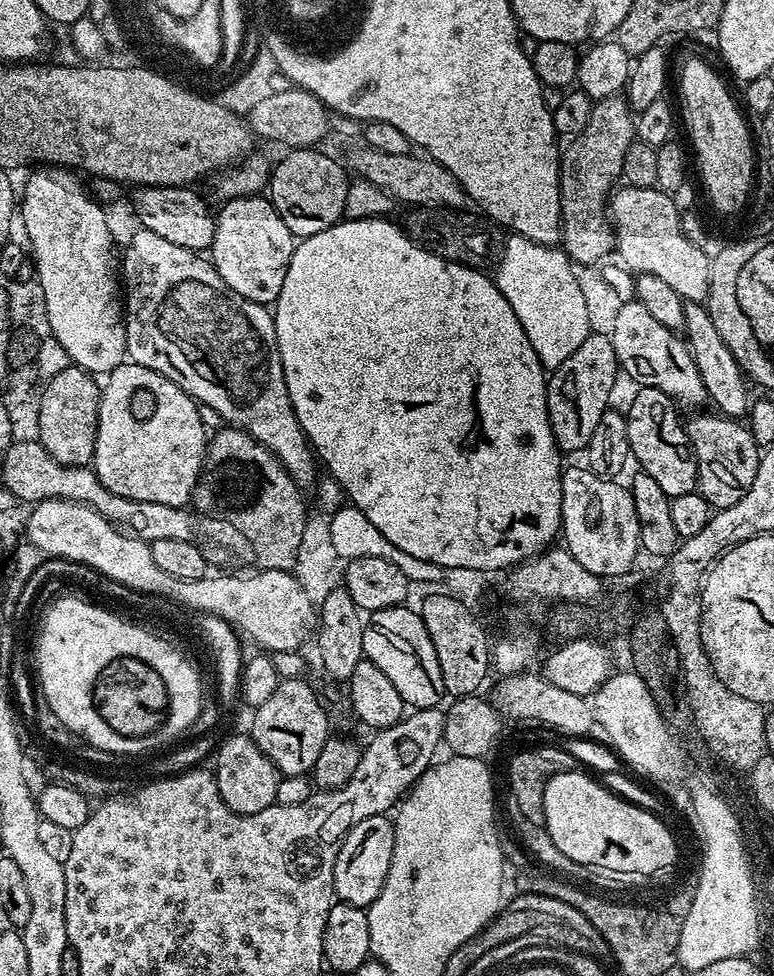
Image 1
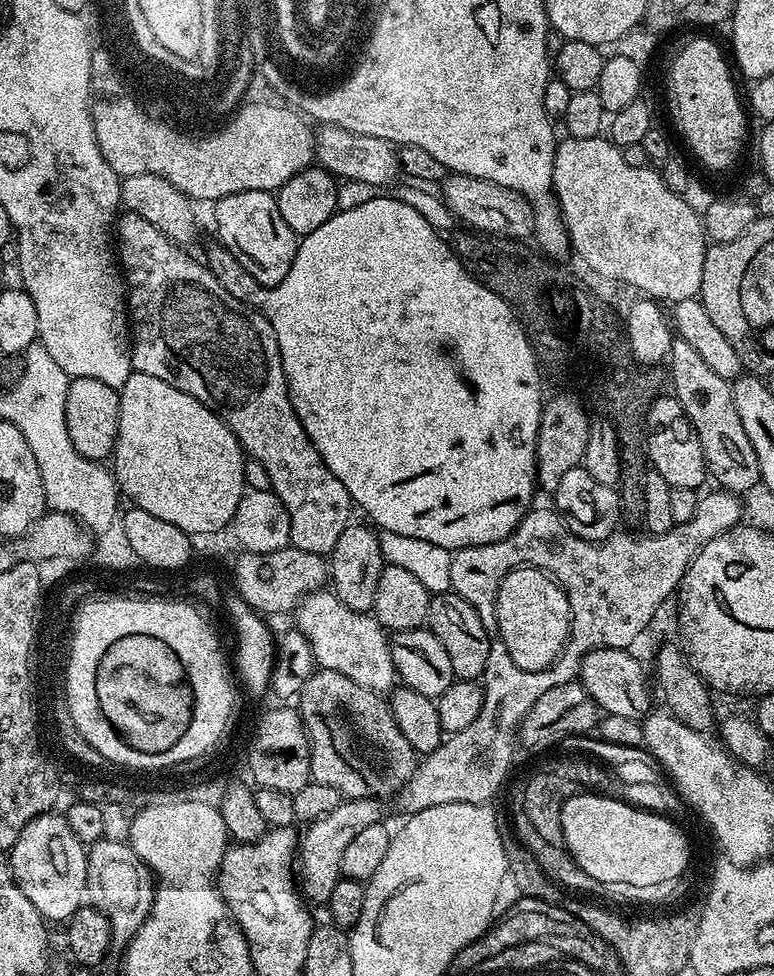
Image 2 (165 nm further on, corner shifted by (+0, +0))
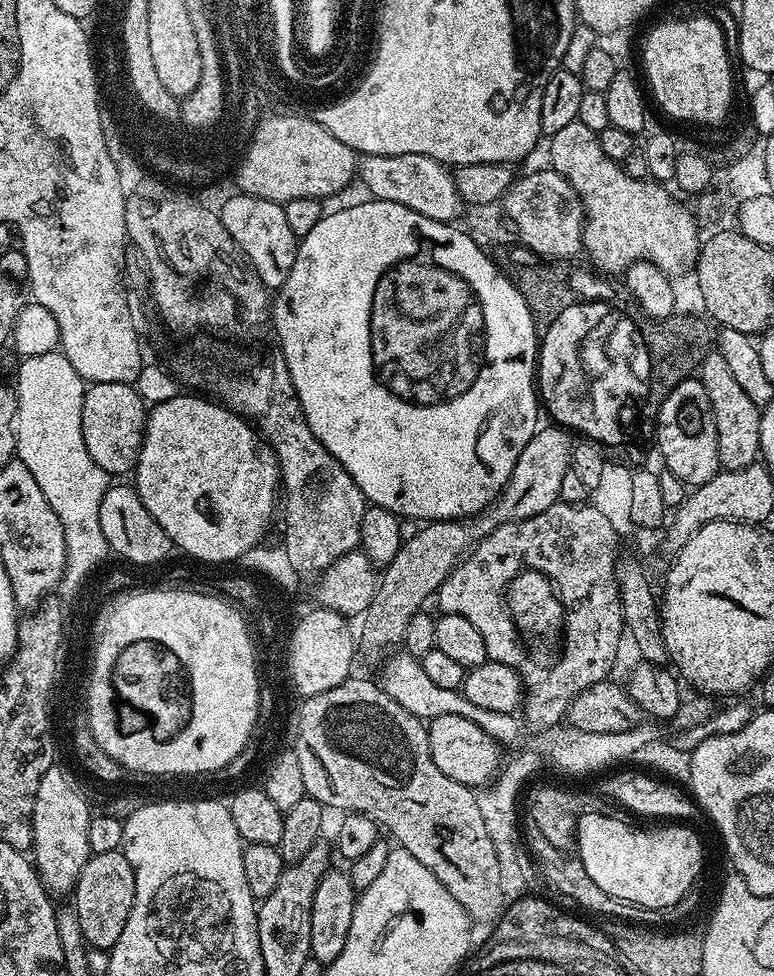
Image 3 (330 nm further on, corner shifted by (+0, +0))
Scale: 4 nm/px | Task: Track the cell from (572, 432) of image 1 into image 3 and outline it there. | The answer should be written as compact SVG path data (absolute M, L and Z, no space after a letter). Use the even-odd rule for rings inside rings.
M559 426L551 427L537 427L530 442L526 442L526 446L522 446L522 454L518 454L518 462L514 462L514 470L510 474L508 485L500 491L499 496L487 508L483 508L475 516L462 520L434 520L425 523L417 536L401 543L398 554L394 554L392 561L383 569L380 585L374 594L374 602L370 602L370 606L362 614L364 625L358 628L358 644L363 655L365 652L370 659L376 660L383 654L384 648L392 648L395 644L396 647L403 645L406 626L410 622L410 618L414 618L414 614L425 607L424 603L427 600L429 603L435 597L436 593L440 591L442 582L446 582L446 578L452 573L461 557L481 540L486 539L494 530L498 530L498 526L534 518L534 514L542 514L542 510L550 510L550 506L558 503L562 490L562 478L572 466L574 440L571 440L573 437L565 429Z

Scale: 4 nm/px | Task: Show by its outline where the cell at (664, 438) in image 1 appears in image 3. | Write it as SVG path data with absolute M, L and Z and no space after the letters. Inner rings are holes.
M699 378L682 381L658 406L656 416L656 444L660 447L663 467L673 472L686 486L710 482L721 471L718 458L718 434L712 417L706 386Z

